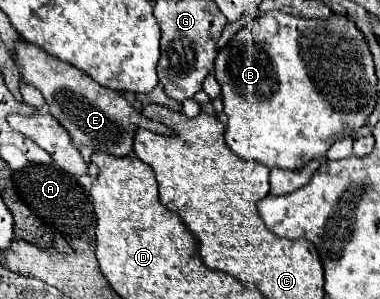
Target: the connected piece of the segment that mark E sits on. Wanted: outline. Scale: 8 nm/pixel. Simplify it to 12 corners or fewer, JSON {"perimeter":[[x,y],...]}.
{"perimeter":[[18,40],[22,78],[76,146],[128,156],[168,126],[120,92]]}

